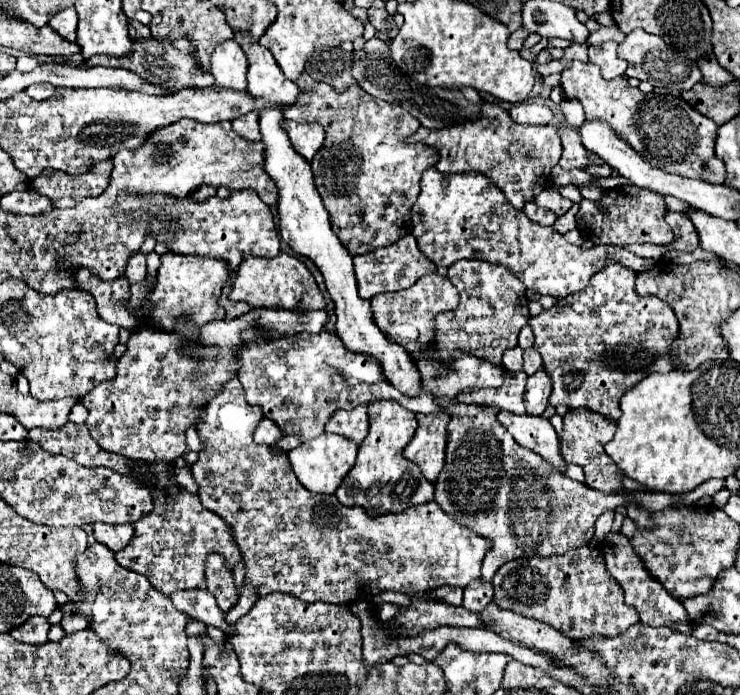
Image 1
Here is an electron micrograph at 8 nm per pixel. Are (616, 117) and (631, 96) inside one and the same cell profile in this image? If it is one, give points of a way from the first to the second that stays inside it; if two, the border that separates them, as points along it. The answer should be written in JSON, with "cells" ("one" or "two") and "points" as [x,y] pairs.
{"cells":"one","points":[[618,114]]}

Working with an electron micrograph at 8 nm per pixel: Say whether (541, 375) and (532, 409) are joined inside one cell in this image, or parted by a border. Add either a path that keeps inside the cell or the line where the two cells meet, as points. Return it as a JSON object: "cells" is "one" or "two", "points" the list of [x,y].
{"cells":"one","points":[[537,392]]}

